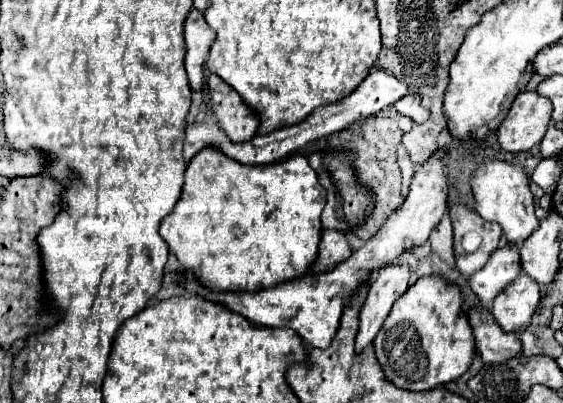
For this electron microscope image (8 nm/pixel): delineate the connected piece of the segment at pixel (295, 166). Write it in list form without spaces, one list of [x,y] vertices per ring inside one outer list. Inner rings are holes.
[[[208,146],[208,148],[200,150],[190,160],[190,164],[186,166],[180,200],[174,206],[174,210],[162,220],[160,236],[166,240],[170,252],[174,252],[174,256],[178,258],[182,270],[188,270],[192,276],[196,276],[202,286],[212,288],[216,292],[226,292],[226,290],[230,290],[230,292],[256,292],[256,290],[270,288],[270,286],[276,286],[280,282],[286,282],[286,280],[294,280],[294,278],[304,276],[308,272],[310,264],[314,262],[314,258],[318,254],[318,244],[320,244],[320,234],[322,234],[320,214],[324,210],[324,204],[326,204],[326,190],[320,186],[318,174],[314,172],[314,168],[308,164],[308,160],[304,156],[294,154],[294,156],[286,158],[282,162],[268,164],[268,166],[242,166],[240,162],[234,162],[232,158],[226,158],[226,154],[222,154],[218,148]]]

